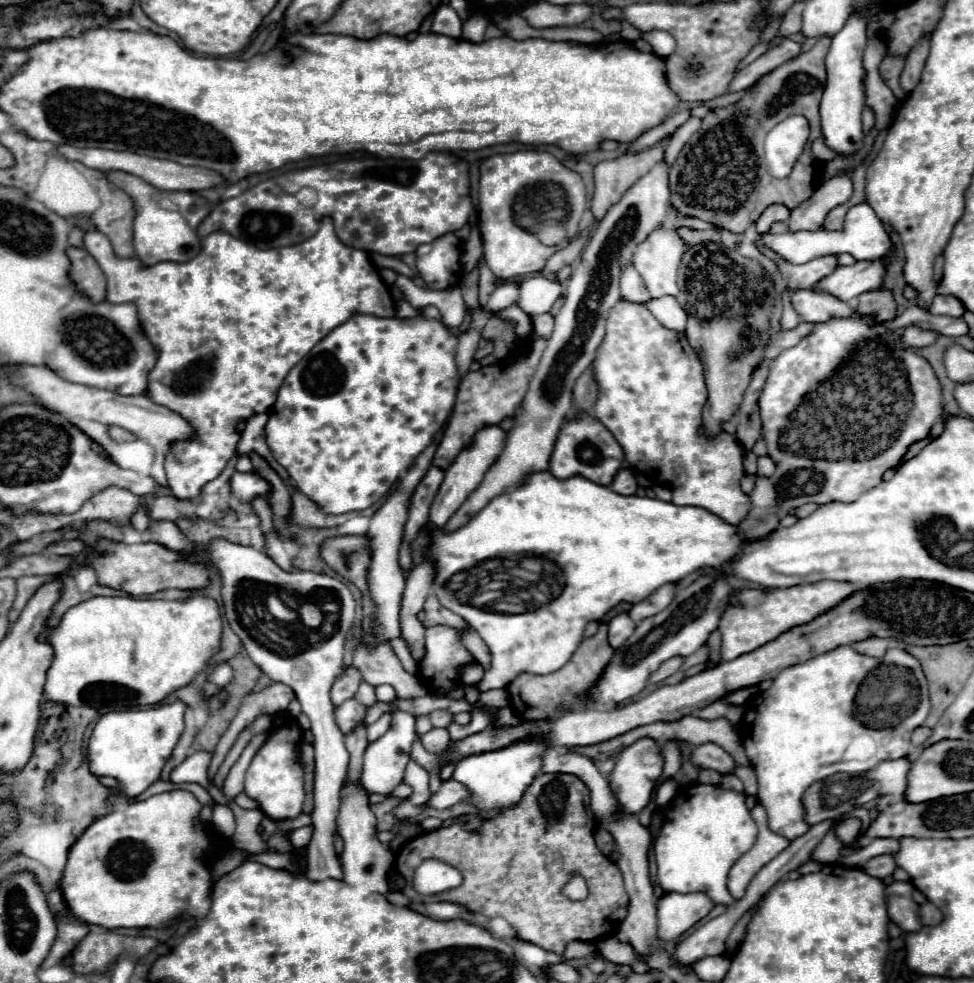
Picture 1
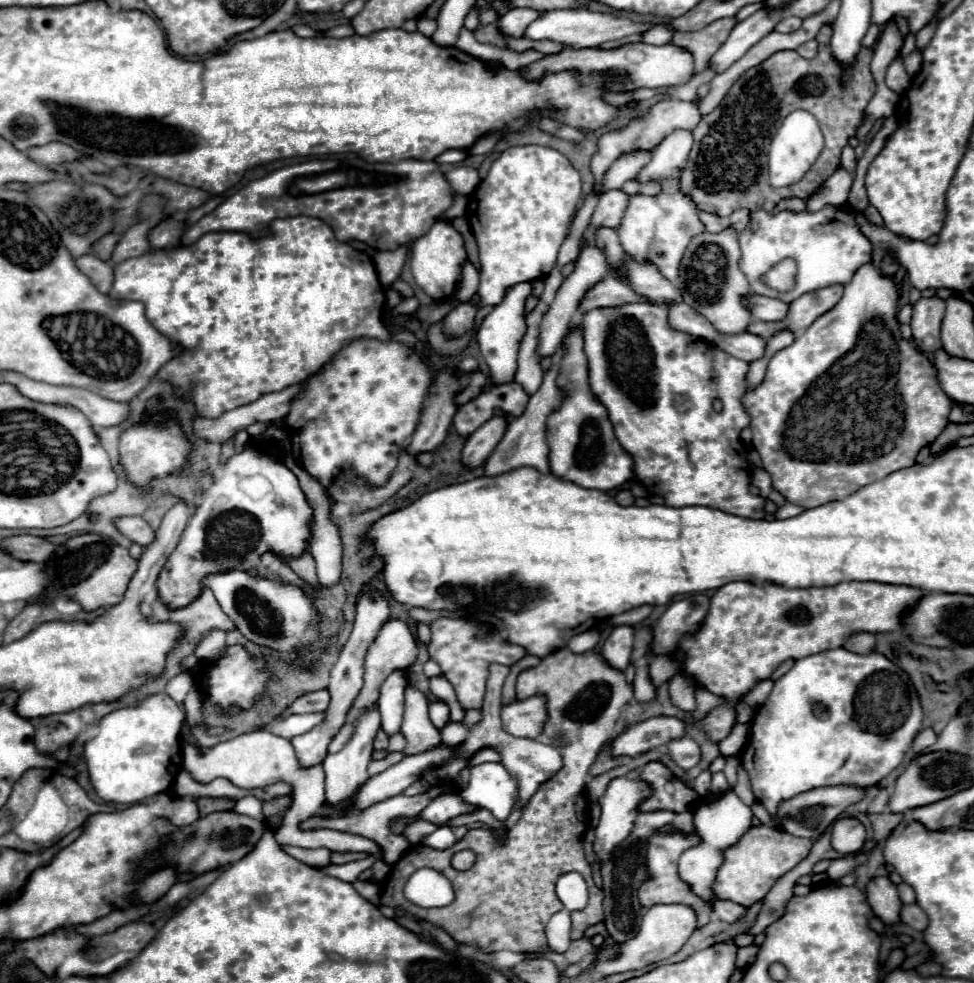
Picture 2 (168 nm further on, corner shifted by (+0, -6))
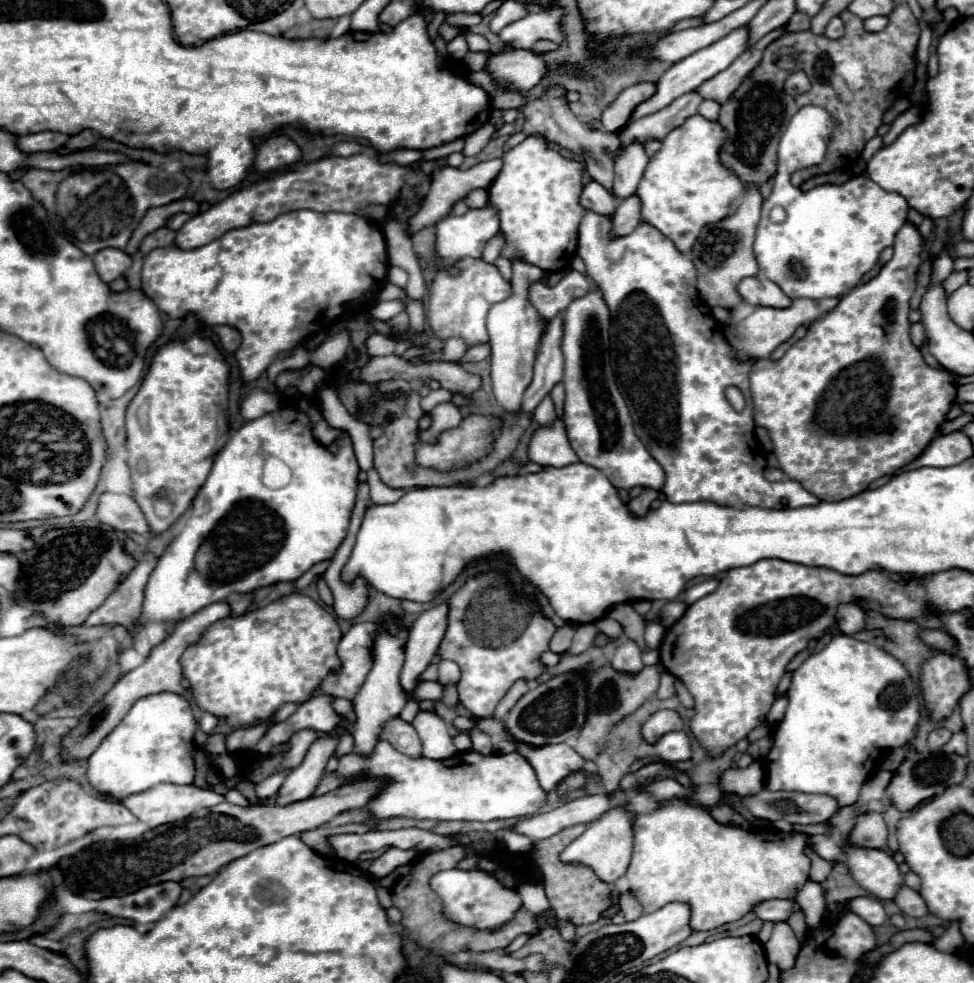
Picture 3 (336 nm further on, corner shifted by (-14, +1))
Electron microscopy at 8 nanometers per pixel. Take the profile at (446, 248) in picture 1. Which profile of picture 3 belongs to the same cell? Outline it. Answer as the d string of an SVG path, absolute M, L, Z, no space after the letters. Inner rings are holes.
M487 202L483 208L469 210L463 216L443 218L437 224L437 240L435 240L435 250L443 260L441 266L455 274L455 260L463 258L463 256L479 258L483 248L485 248L485 244L487 244L487 240L493 238L497 232L499 232L499 210L491 202Z

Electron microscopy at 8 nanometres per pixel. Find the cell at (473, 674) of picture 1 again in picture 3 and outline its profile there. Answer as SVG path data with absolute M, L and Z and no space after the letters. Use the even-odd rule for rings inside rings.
M493 572L487 574L477 574L467 578L467 582L451 596L451 610L449 610L449 626L445 632L445 638L437 650L437 654L445 660L453 660L459 664L461 668L461 680L459 680L459 700L461 704L475 716L475 718L487 718L493 714L497 702L507 694L507 690L517 682L517 680L527 680L533 682L537 678L541 678L545 672L549 672L549 666L545 666L541 662L541 654L549 648L549 640L555 634L555 624L545 618L541 612L537 612L533 616L533 620L529 622L527 630L509 646L503 648L483 648L477 646L469 640L463 618L465 618L465 610L469 600L473 598L473 592L485 584L485 580L489 580L489 576L493 576Z

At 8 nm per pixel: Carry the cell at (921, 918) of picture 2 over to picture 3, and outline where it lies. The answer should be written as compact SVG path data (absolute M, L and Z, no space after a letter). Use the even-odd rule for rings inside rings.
M901 886L897 890L897 896L893 898L893 902L899 906L899 910L903 914L913 916L913 918L921 918L921 916L925 916L929 912L927 906L925 906L925 902L923 902L923 898L921 898L921 894L915 892L909 886Z

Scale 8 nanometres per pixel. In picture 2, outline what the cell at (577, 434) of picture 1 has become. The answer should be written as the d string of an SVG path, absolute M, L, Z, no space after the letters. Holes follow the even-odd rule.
M573 333L573 337L569 337L569 361L565 361L561 387L565 389L565 401L559 411L549 415L547 421L551 473L563 481L571 481L587 489L611 491L621 487L627 479L633 477L633 459L621 449L619 441L615 439L607 409L589 391L583 333Z

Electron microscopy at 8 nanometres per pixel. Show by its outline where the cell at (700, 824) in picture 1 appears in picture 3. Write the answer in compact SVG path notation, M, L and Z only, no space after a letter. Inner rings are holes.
M767 900L755 906L753 912L767 922L787 922L789 916L797 910L801 910L801 906L795 900Z

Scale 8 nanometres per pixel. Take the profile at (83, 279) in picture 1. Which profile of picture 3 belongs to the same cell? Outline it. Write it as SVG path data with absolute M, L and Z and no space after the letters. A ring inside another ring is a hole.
M105 248L93 256L93 262L95 262L99 278L103 282L111 284L113 280L117 280L119 276L123 276L129 270L131 256L125 254L123 250L117 250L117 248Z

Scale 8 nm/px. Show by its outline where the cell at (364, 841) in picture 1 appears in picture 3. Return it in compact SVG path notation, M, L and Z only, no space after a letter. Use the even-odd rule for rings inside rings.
M385 614L379 622L381 632L373 638L371 646L371 656L373 656L373 666L359 688L359 692L353 698L353 706L357 712L357 726L353 730L355 738L355 754L371 754L373 746L379 742L379 734L385 726L385 722L401 712L401 708L407 704L409 696L399 684L399 674L405 662L405 644L409 638L409 628L397 614Z

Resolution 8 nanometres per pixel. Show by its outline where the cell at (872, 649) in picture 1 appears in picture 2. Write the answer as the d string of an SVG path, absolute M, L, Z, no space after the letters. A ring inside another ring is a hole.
M857 633L853 637L847 639L847 643L843 645L847 651L851 653L859 653L859 655L869 655L875 651L875 635L873 633Z

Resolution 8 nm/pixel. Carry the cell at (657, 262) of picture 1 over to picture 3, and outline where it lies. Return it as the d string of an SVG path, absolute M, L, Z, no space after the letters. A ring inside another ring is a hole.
M701 114L689 116L685 124L673 128L661 142L659 152L649 158L645 174L639 182L637 194L643 202L643 222L651 222L667 238L689 252L699 230L705 224L719 222L727 216L731 200L743 190L745 182L721 162L721 148L729 134L717 120L707 120Z

